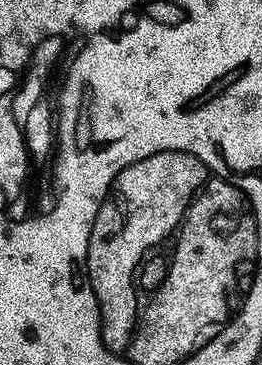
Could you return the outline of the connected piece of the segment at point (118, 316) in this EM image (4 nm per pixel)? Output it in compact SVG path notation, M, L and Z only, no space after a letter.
M162 148L134 160L126 170L120 172L114 186L106 194L92 238L90 268L92 282L98 294L98 304L104 310L104 334L110 346L118 348L124 344L132 324L132 314L138 310L148 310L150 296L158 296L158 286L162 284L162 264L174 264L186 230L186 216L191 211L194 196L200 189L202 166L182 150Z

